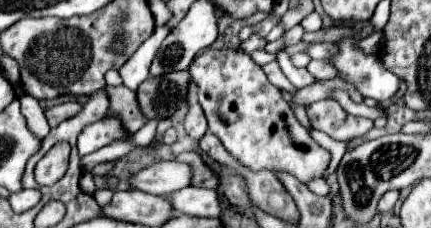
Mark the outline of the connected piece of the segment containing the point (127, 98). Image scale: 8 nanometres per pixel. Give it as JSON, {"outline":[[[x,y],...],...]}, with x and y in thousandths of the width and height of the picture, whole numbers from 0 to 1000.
{"outline":[[[288,373],[246,382],[246,399],[251,399],[251,425],[255,425],[255,496],[251,504],[274,496],[278,522],[283,522],[283,548],[306,583],[316,583],[325,557],[339,548],[343,522],[334,513],[311,399],[292,390]]]}

